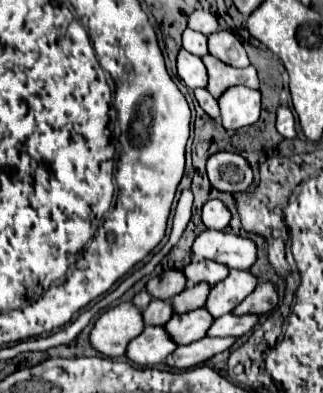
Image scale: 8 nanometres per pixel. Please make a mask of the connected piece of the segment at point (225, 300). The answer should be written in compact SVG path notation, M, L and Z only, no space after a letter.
M230 270L228 278L216 284L206 300L206 310L210 316L220 318L232 312L256 286L256 278L248 270Z

